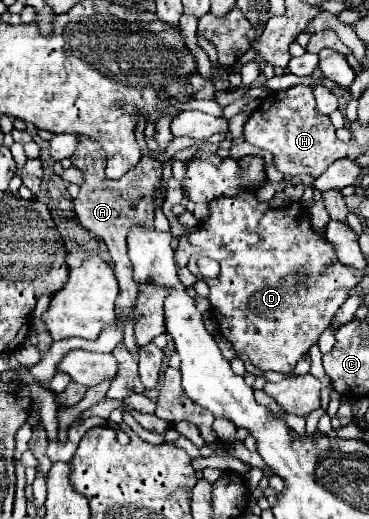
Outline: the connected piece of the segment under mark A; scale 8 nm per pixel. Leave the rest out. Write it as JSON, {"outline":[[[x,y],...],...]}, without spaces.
{"outline":[[[138,117],[134,135],[136,135],[140,151],[144,155],[142,155],[140,163],[124,175],[124,179],[118,179],[118,181],[106,179],[106,175],[104,175],[106,155],[104,155],[104,149],[100,147],[100,143],[94,139],[80,137],[78,149],[70,157],[74,167],[84,171],[84,183],[80,187],[80,195],[74,199],[76,217],[84,229],[88,229],[90,233],[96,233],[108,245],[108,251],[110,251],[110,257],[114,263],[114,271],[116,271],[116,279],[120,283],[120,295],[116,299],[116,311],[124,317],[124,321],[120,323],[124,329],[124,345],[136,343],[136,339],[134,339],[134,325],[136,325],[134,305],[136,305],[139,287],[134,275],[132,275],[132,263],[130,263],[128,253],[126,253],[126,235],[128,235],[128,229],[132,223],[142,223],[146,227],[154,225],[154,195],[162,183],[162,163],[150,155],[150,149],[148,149],[146,139],[144,139],[144,125],[146,125],[146,119]]]}

